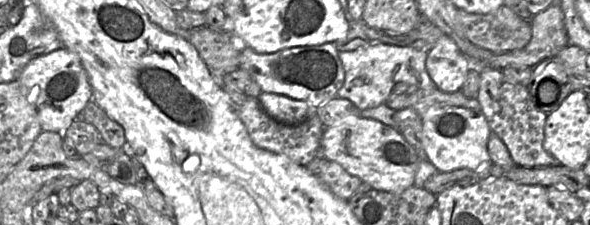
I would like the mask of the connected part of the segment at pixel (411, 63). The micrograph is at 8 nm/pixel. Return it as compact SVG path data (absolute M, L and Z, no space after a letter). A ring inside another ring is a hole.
M373 44L359 47L354 51L341 51L339 58L345 72L344 84L337 97L347 99L360 110L360 117L377 120L385 125L396 128L395 112L384 103L392 93L396 83L405 82L409 85L406 93L413 91L432 90L436 86L426 70L427 53L410 46L399 47L387 44Z

